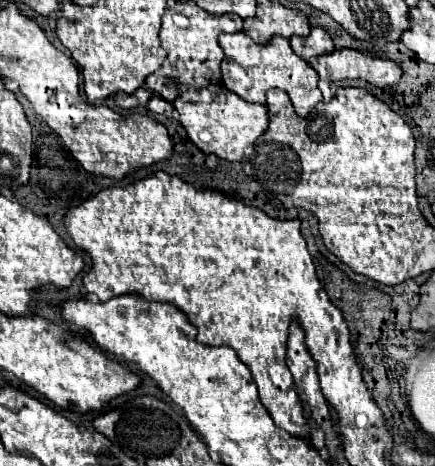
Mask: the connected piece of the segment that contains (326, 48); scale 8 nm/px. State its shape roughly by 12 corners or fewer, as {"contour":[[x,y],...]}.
{"contour":[[311,28],[305,38],[289,38],[305,60],[335,50],[327,30]]}

